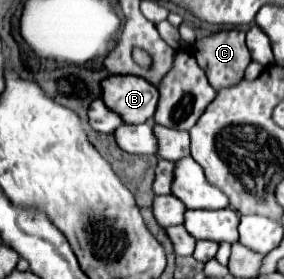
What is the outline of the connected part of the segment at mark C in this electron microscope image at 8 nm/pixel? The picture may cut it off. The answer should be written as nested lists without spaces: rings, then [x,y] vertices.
[[[236,29],[202,37],[194,43],[192,51],[216,91],[238,83],[244,77],[244,69],[252,61],[246,47],[246,33]]]

